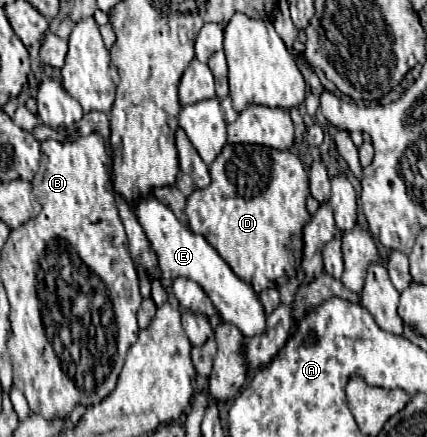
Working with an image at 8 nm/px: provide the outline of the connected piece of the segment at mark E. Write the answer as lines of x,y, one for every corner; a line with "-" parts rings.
153,195
137,201
135,215
137,215
141,227
145,229
153,251
159,257
159,267
163,273
161,283
165,289
171,287
171,281
175,277
189,277
205,289
205,293
209,295
209,299
213,301
217,313
221,315
221,319
225,323
239,327
245,337
265,333
267,315
265,315
265,309
263,309
257,293
253,291
253,287
249,283
245,283
243,279
237,279
237,275
231,271
231,267
217,255
217,251
205,241
205,237
189,231
189,227
185,227
173,215
173,211
169,211
169,207
165,207

